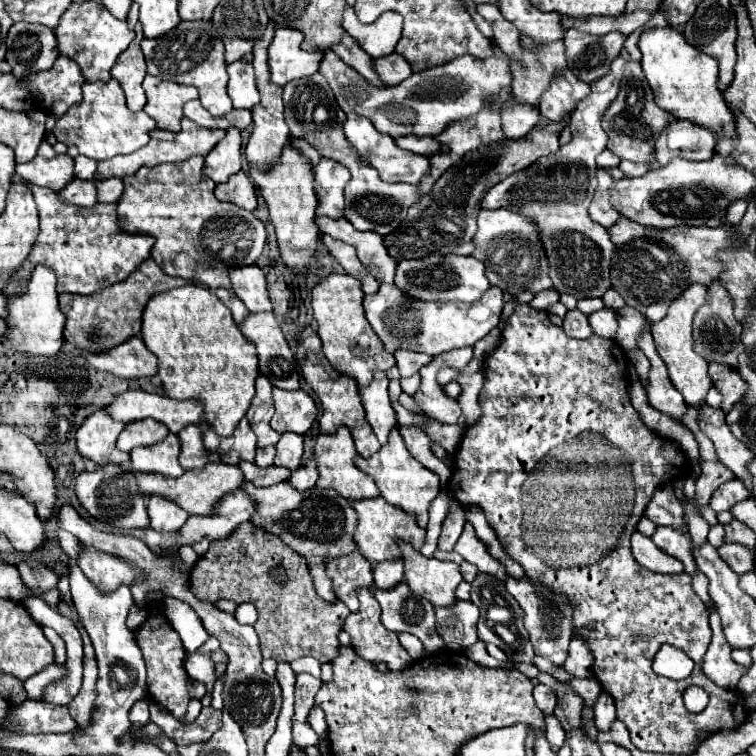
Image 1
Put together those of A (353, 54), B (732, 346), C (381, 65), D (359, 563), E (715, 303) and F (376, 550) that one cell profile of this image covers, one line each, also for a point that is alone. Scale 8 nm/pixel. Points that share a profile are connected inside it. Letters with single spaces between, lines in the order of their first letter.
A
B E
C
D
F

